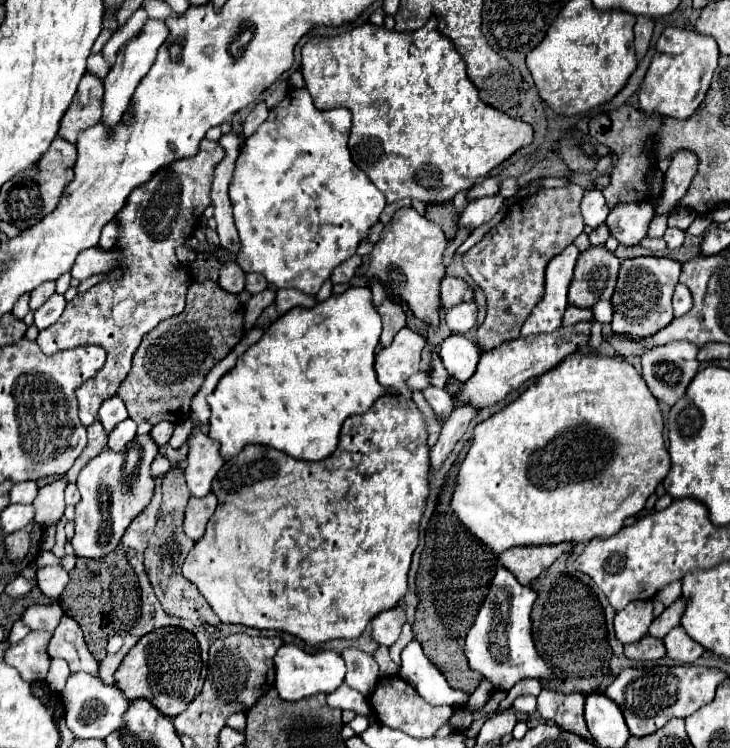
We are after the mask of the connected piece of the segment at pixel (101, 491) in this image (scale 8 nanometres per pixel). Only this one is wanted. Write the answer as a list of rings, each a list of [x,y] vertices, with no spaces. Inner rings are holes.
[[[136,436],[124,450],[112,452],[102,450],[92,458],[78,476],[78,490],[82,494],[76,504],[76,534],[72,538],[74,552],[82,558],[100,560],[110,554],[122,540],[126,528],[132,520],[150,504],[154,494],[154,478],[150,474],[150,464],[158,454],[158,446],[152,436]],[[128,454],[138,454],[136,460],[126,460]]]

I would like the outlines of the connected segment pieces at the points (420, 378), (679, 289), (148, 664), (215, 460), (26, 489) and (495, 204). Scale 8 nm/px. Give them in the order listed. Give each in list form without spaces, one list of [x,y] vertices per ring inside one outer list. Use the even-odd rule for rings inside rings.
[[[418,372],[418,374],[414,374],[410,380],[408,380],[408,390],[410,392],[416,392],[416,390],[424,390],[424,388],[428,388],[430,384],[428,384],[428,378],[426,378],[426,372]]]
[[[684,284],[676,286],[672,304],[674,304],[674,316],[684,316],[692,308],[692,294]]]
[[[174,626],[158,628],[142,636],[140,642],[126,654],[120,668],[116,670],[116,686],[128,700],[148,698],[164,716],[176,718],[192,702],[202,666],[204,664],[200,658],[200,644],[192,632]]]
[[[192,428],[188,436],[188,466],[184,470],[186,484],[192,496],[206,496],[212,488],[212,480],[224,464],[220,456],[220,444],[206,436],[200,428]]]
[[[36,481],[20,482],[13,485],[10,490],[11,503],[32,503],[38,494]]]
[[[500,194],[472,200],[472,202],[468,202],[468,206],[464,208],[458,224],[460,224],[460,226],[466,226],[466,228],[478,228],[478,226],[490,222],[490,220],[496,216],[496,212],[500,210],[502,202],[504,202],[504,198],[502,198]]]

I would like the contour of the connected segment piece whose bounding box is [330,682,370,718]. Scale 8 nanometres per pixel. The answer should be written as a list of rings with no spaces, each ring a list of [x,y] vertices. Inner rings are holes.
[[[342,682],[332,696],[330,696],[330,706],[340,708],[340,710],[354,710],[356,714],[364,714],[370,718],[370,704],[368,700],[354,688],[350,688],[346,682]]]

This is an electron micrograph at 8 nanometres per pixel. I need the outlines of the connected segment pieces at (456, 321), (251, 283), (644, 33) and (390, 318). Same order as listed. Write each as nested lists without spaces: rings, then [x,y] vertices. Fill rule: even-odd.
[[[464,302],[446,310],[446,324],[456,334],[468,334],[476,328],[478,308],[474,302]]]
[[[256,272],[246,274],[246,290],[250,294],[258,294],[258,292],[262,292],[266,288],[268,288],[268,282],[264,280],[264,276],[256,276]]]
[[[640,16],[636,26],[634,26],[634,46],[636,46],[636,58],[642,60],[644,54],[648,52],[648,44],[650,44],[650,38],[652,38],[652,32],[654,32],[654,18],[648,18],[648,16]]]
[[[374,282],[372,284],[372,304],[376,306],[380,318],[382,318],[382,336],[380,336],[380,344],[386,348],[390,346],[392,338],[396,336],[396,332],[400,328],[406,326],[406,314],[402,310],[402,306],[398,306],[396,302],[392,302],[386,292],[384,292],[384,286]]]

